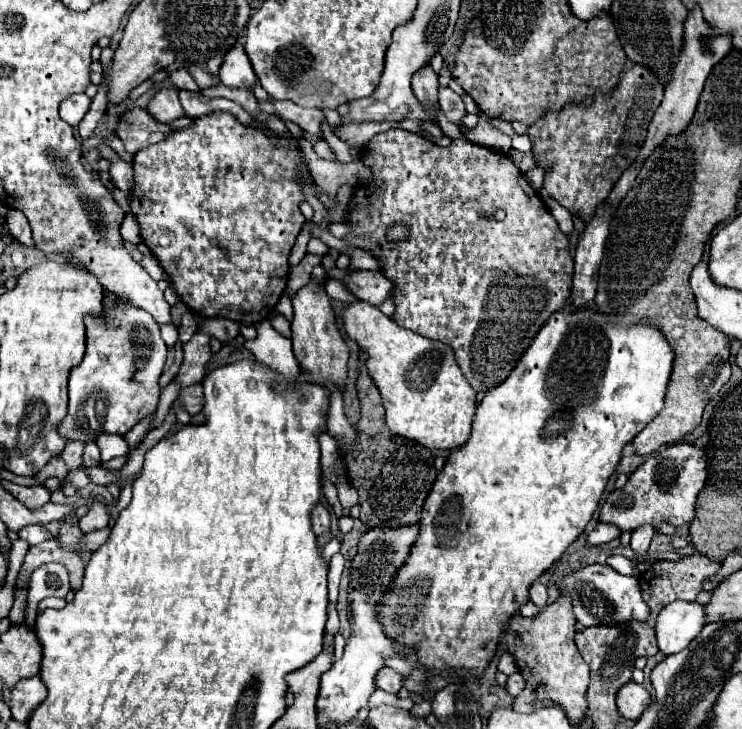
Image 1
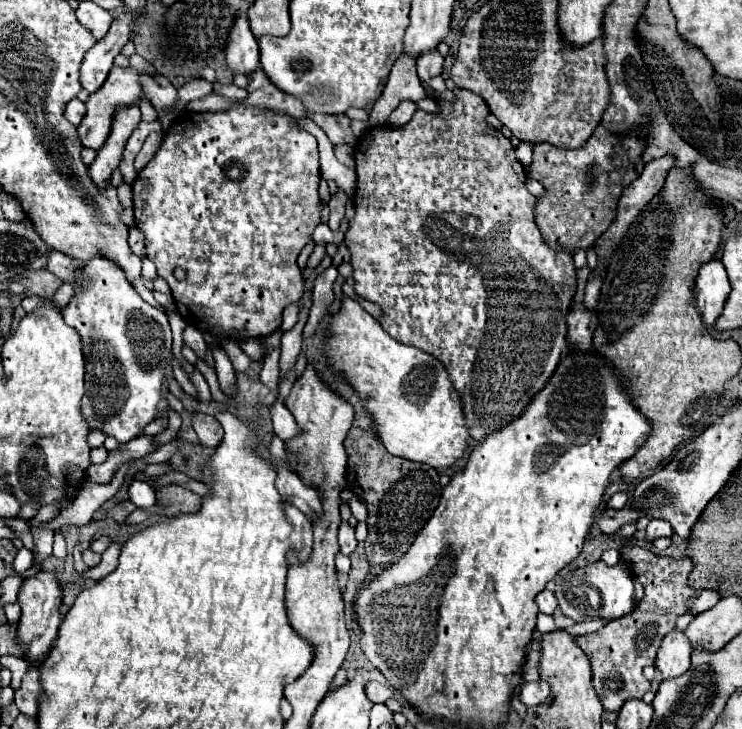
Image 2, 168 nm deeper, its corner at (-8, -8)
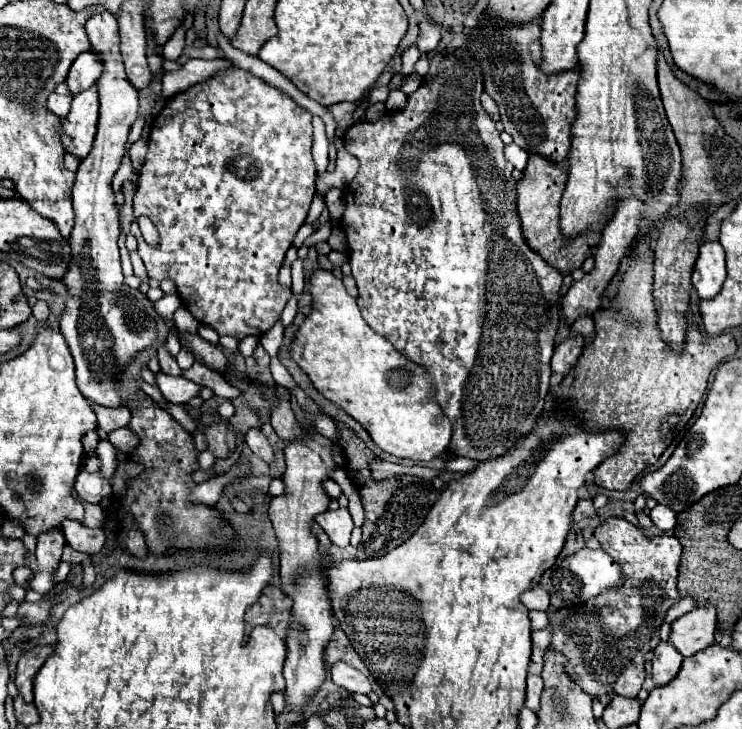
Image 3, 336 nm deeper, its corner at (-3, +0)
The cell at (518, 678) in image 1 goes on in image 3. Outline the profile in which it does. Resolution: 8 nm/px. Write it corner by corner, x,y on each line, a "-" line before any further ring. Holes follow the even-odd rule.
528,675
528,691
526,691
526,707
534,713
540,709
540,693
542,693
542,677

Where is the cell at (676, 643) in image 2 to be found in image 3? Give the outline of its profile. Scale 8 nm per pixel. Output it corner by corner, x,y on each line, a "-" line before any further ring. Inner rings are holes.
660,643
654,649
654,659
652,659
652,681
656,687
666,685
670,679
678,675
678,669
682,665
682,655
670,645
670,643

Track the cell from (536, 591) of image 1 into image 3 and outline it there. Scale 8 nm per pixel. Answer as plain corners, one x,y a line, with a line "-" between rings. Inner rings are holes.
534,587
534,589
530,589
530,591
524,591
524,593
520,595
520,601
522,601
530,611
532,611
532,609
536,609
536,611
546,611
548,605
550,605
548,591
542,589
542,587

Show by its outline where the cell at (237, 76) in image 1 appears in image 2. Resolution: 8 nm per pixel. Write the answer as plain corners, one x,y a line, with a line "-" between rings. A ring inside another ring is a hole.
245,15
237,17
237,23
229,33
225,57
231,73
251,75
253,71
259,69
259,45
249,29
249,21

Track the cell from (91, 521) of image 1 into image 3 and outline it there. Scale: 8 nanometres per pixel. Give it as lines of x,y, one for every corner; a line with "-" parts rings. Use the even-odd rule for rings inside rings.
72,519
62,521
62,531
64,531
68,545
74,551
80,551
80,553
86,553
86,555
98,553
104,547
104,541
106,541
106,535
104,535
102,529
84,527
84,525
80,525
78,521
72,521

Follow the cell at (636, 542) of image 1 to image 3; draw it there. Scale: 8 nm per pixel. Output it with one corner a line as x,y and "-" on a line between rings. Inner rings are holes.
660,503
650,511
650,519
664,533
672,531
676,525
676,513
672,513
672,509
668,509
668,505
660,505

